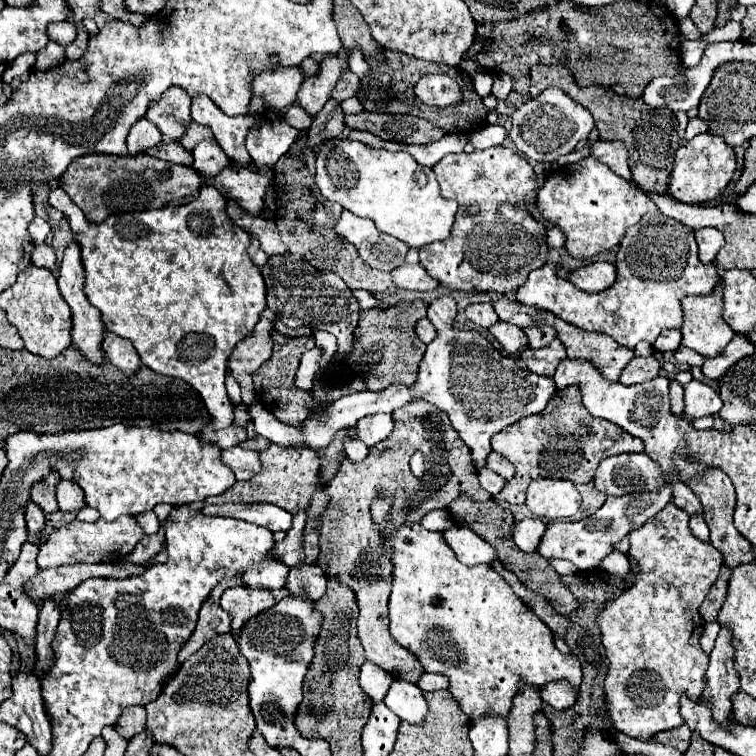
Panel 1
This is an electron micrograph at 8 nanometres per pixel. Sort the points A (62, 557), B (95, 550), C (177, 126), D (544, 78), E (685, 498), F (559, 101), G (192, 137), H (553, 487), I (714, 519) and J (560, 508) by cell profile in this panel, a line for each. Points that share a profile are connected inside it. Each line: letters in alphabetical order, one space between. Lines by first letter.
A B
C
D
E
F
G
H J
I

